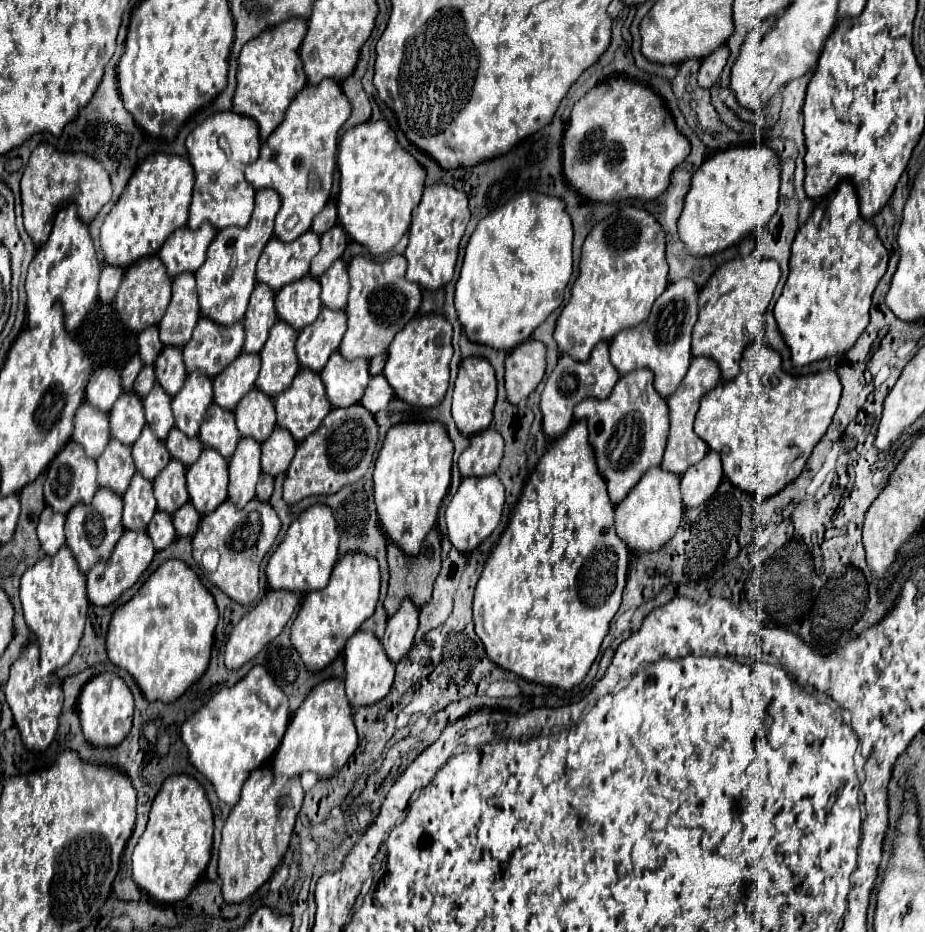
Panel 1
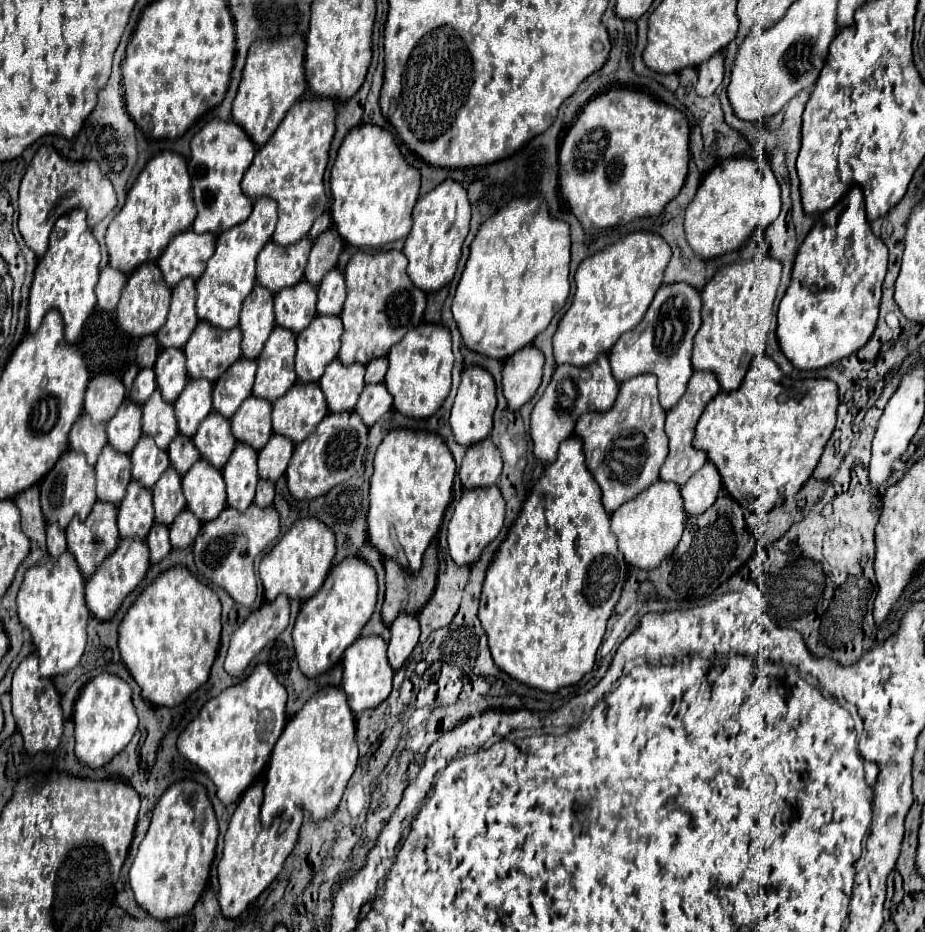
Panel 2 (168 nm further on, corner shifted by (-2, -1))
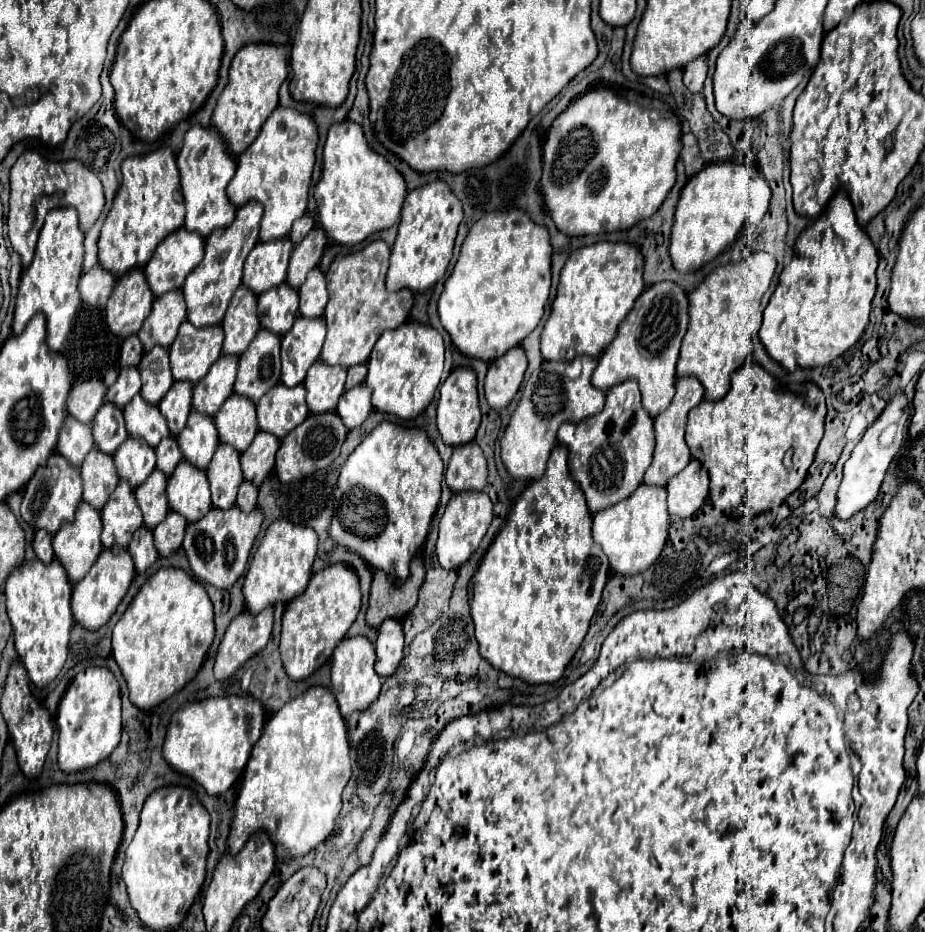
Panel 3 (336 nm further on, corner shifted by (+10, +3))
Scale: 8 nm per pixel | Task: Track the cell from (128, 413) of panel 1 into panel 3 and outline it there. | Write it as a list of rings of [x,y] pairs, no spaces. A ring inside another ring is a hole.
[[[103,403],[93,419],[93,437],[97,449],[107,455],[113,455],[117,447],[127,439],[123,411],[115,405]]]

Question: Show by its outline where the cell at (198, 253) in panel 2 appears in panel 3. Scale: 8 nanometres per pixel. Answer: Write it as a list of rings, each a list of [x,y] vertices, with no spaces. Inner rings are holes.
[[[185,227],[173,231],[145,265],[145,277],[155,297],[167,291],[181,289],[185,277],[201,263],[205,239],[199,233],[189,233]]]

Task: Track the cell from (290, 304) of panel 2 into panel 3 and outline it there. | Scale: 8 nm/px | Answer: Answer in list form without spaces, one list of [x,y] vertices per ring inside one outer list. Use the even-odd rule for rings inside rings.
[[[287,283],[273,287],[257,297],[257,315],[261,327],[277,335],[285,335],[297,317],[299,309],[299,295]]]

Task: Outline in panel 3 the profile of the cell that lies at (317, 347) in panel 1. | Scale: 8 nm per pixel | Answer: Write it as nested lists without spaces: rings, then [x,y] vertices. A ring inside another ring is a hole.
[[[297,317],[295,325],[281,339],[281,383],[295,387],[303,383],[307,369],[319,359],[325,339],[323,319]]]

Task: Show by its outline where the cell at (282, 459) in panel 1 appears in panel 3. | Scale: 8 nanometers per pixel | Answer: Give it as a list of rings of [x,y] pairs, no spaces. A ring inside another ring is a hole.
[[[259,431],[249,445],[245,453],[241,453],[241,467],[243,477],[247,481],[253,481],[253,485],[261,485],[263,479],[269,475],[269,471],[275,465],[275,453],[279,449],[279,439],[271,433]]]

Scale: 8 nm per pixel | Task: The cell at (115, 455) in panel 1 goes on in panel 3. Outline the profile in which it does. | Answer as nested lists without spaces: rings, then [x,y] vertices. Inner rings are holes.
[[[97,447],[91,449],[91,453],[85,457],[81,465],[81,479],[83,479],[83,501],[101,511],[105,501],[109,499],[109,493],[113,493],[113,489],[119,483],[113,457],[101,453]]]

